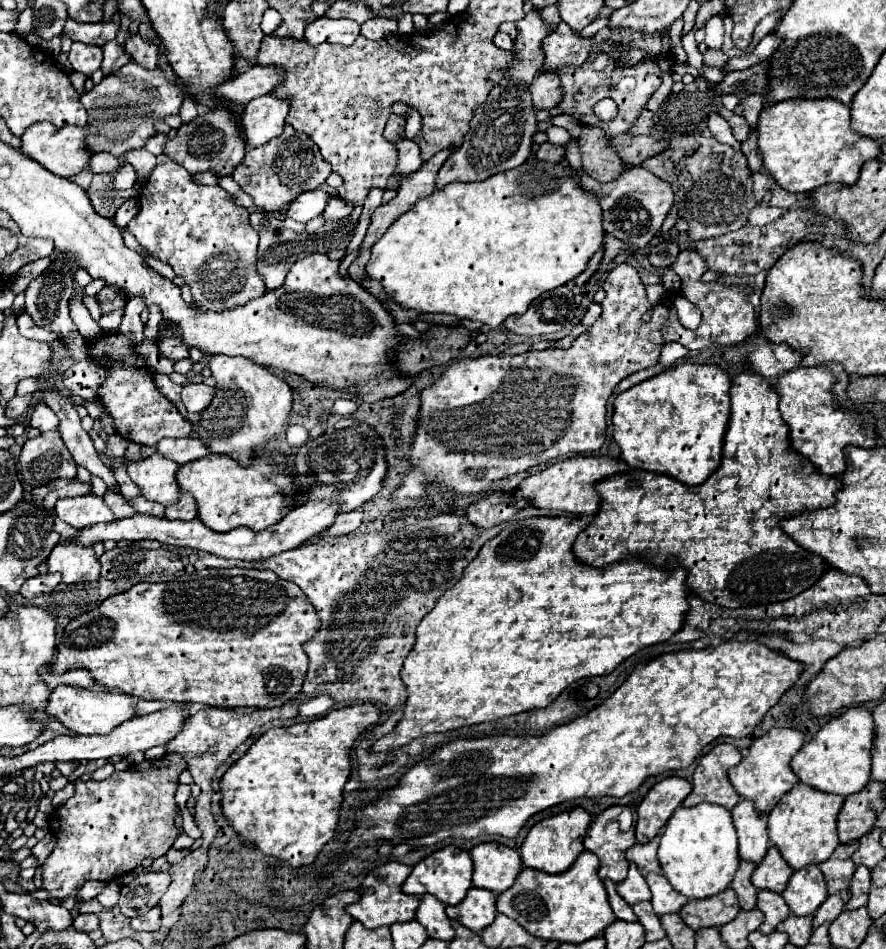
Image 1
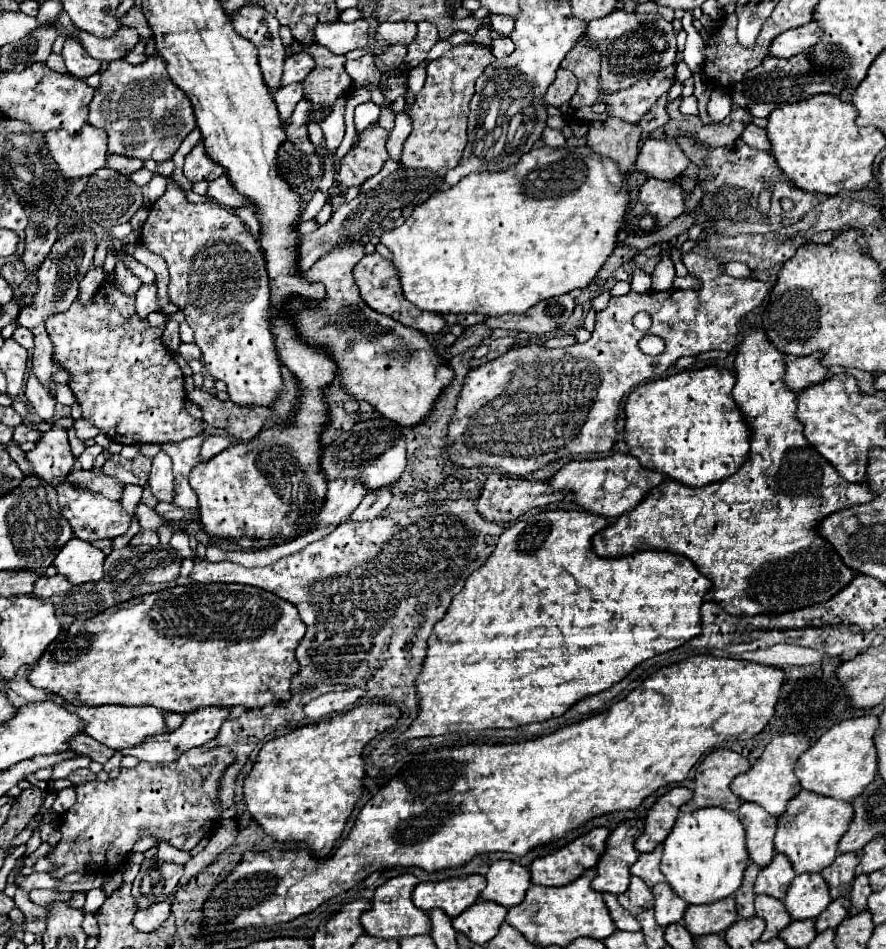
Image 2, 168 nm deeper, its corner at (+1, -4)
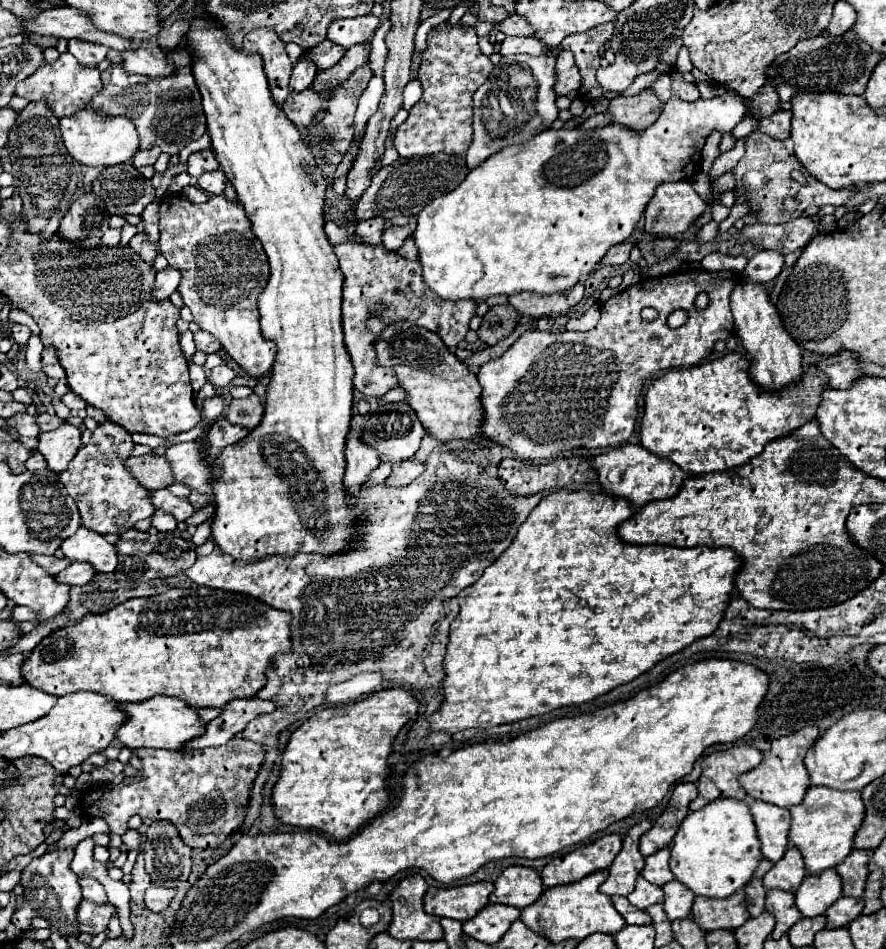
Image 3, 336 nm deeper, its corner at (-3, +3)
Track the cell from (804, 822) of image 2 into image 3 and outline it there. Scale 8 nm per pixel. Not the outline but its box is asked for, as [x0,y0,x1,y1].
[788,787,864,873]

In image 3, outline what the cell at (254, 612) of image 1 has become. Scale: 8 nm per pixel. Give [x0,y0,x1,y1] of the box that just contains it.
[22,585,292,709]

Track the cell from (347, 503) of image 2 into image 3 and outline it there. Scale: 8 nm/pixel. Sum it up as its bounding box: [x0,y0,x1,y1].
[344,427,380,491]

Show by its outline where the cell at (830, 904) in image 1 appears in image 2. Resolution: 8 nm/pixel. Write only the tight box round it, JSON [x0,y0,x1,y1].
[816,898,850,932]

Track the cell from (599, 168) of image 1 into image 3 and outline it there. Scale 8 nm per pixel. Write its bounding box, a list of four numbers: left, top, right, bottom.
[606,89,662,133]

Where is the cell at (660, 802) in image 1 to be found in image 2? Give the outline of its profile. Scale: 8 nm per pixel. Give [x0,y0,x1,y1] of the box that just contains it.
[634,786,692,852]

